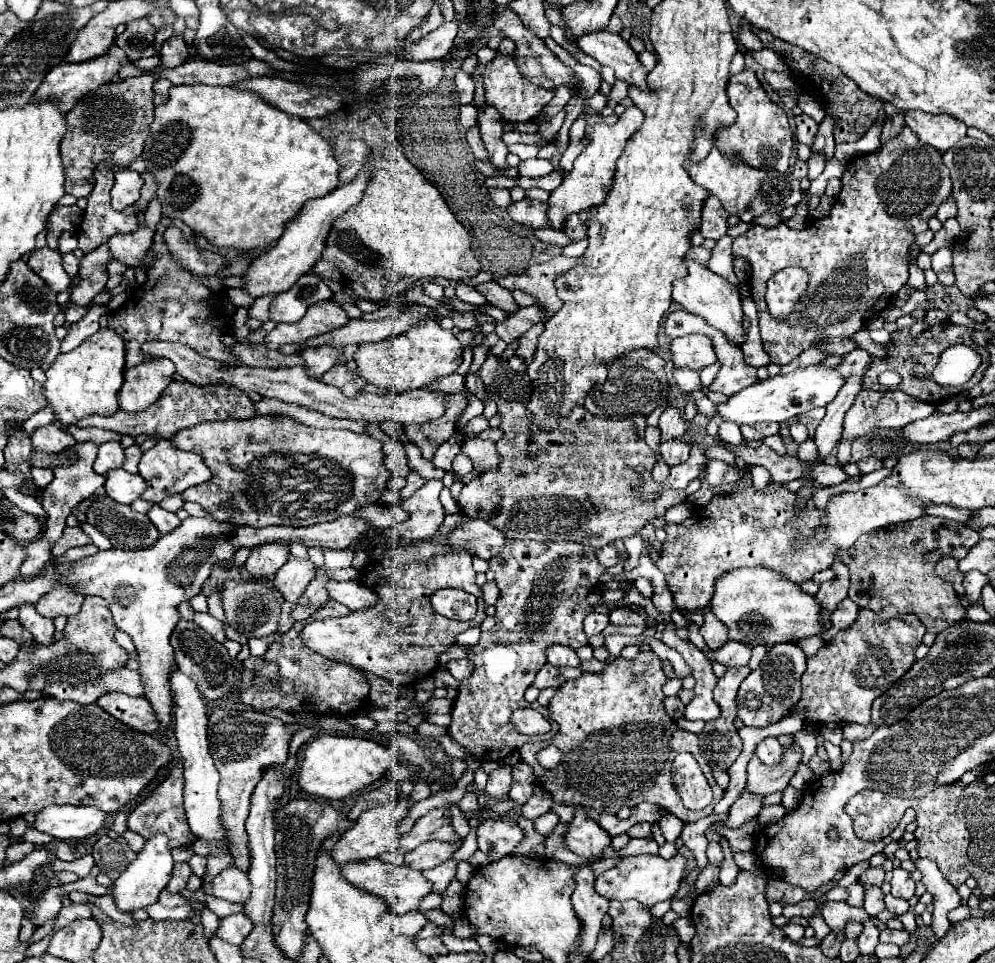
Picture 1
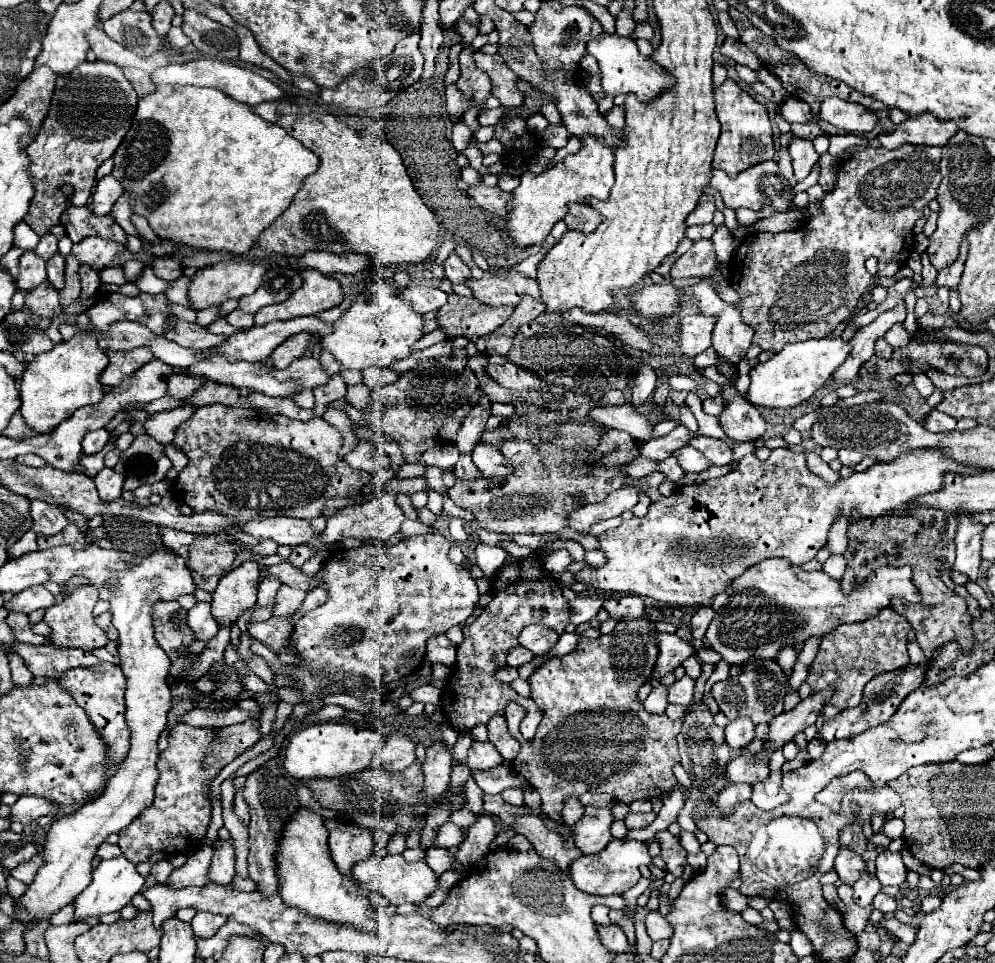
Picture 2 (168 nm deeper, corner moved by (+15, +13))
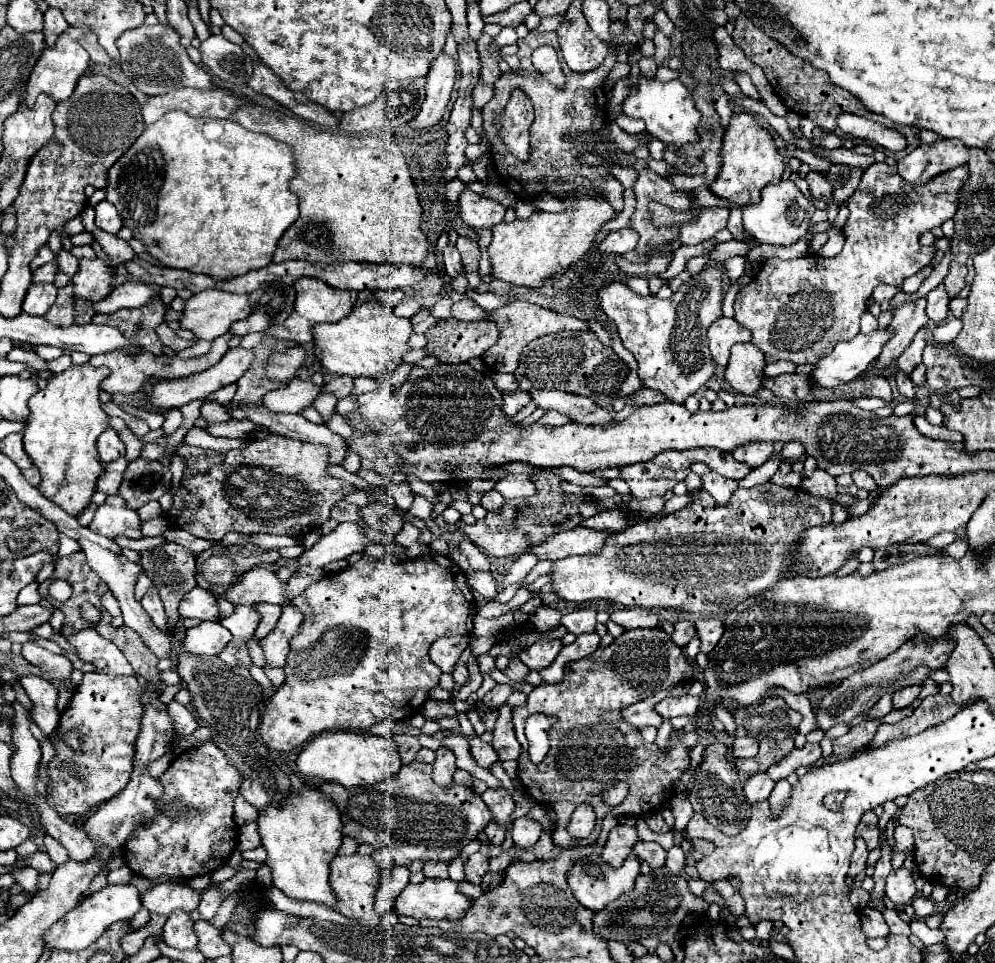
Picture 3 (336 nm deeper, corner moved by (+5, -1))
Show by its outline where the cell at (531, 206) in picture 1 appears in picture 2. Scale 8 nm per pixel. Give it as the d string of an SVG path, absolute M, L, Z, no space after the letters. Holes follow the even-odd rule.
M476 185L468 189L468 195L484 209L494 215L506 217L508 215L508 201L512 201L512 193L502 191L500 187L486 187L486 185Z

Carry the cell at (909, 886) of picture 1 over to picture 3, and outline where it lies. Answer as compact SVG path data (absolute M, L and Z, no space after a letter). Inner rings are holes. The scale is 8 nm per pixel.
M900 867L900 869L896 869L896 871L892 871L888 875L888 879L886 879L886 895L890 897L890 901L896 907L904 907L916 897L914 879L912 879L912 873L906 867Z

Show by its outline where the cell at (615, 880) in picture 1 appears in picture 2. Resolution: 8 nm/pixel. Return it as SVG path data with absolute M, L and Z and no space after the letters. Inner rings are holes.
M612 839L604 851L596 853L596 855L582 855L580 859L576 859L570 865L570 879L584 893L592 893L592 895L624 893L642 879L640 867L650 865L650 863L652 863L652 857L648 853L646 843L642 843L642 841L628 841L626 843L620 839Z

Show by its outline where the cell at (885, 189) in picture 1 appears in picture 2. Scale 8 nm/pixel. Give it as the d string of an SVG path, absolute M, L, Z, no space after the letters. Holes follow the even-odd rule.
M900 145L900 149L870 149L864 153L854 153L850 159L838 165L836 185L820 201L820 215L810 215L800 223L800 227L768 233L756 231L748 235L730 261L730 283L740 295L740 315L746 325L754 329L754 345L762 351L778 353L788 343L822 339L838 323L852 315L860 297L874 287L878 279L866 271L864 261L868 257L878 257L878 275L894 277L898 269L908 259L914 245L914 223L922 217L922 209L930 199L936 197L940 185L940 147L926 145Z

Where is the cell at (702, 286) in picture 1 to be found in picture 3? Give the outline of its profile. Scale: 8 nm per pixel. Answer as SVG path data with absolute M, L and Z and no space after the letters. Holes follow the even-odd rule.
M738 343L732 347L730 363L724 371L724 379L744 395L754 395L762 389L764 379L764 355L754 343Z

